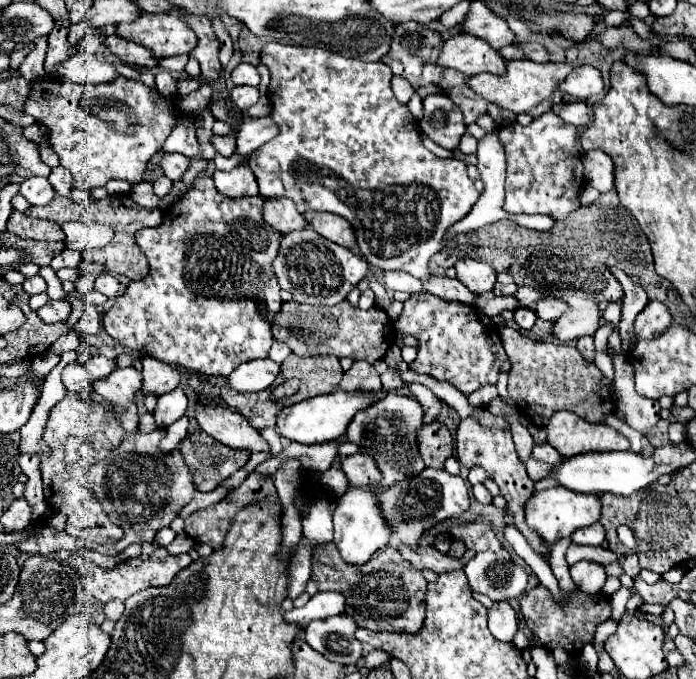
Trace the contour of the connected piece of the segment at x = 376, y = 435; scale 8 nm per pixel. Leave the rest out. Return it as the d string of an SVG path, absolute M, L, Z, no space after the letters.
M395 391L383 395L373 405L369 405L365 411L359 411L349 427L347 427L347 439L359 445L363 455L373 455L383 479L377 483L379 487L389 487L405 479L413 479L413 475L419 475L425 469L425 463L417 451L417 431L423 427L423 407L415 397L399 395Z

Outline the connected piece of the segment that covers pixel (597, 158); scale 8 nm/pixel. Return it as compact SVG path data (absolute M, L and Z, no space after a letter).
M585 151L581 155L585 165L585 181L597 191L605 193L613 189L613 161L603 151Z

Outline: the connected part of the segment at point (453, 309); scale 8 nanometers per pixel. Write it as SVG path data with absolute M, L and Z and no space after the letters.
M423 291L417 297L411 295L405 301L403 313L395 321L395 327L419 339L417 359L409 363L409 367L417 373L431 375L439 381L451 383L463 395L469 395L483 385L497 383L497 375L501 371L509 371L507 353L501 345L497 325L481 309L473 305L443 301Z

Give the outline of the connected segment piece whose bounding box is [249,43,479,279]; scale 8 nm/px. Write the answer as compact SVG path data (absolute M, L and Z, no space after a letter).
M267 43L261 49L261 61L271 71L271 85L269 85L271 119L277 123L279 135L273 141L259 147L249 157L249 167L253 169L253 173L257 177L257 183L259 183L259 195L265 197L265 199L269 199L269 197L289 197L297 203L297 209L301 213L311 211L311 209L313 211L337 213L353 225L353 229L357 233L359 249L361 249L361 253L363 253L363 257L369 265L375 265L375 267L385 269L385 271L407 271L417 279L429 279L431 277L429 267L427 267L429 253L439 251L439 243L441 243L441 237L443 237L445 229L449 225L457 223L459 219L463 219L471 211L475 201L479 199L479 191L475 189L473 181L469 179L469 175L465 171L465 163L455 161L455 159L439 159L423 147L413 115L409 113L409 109L405 105L401 105L395 99L395 95L391 91L393 73L389 71L389 67L385 63L365 63L365 61L357 61L357 59L345 59L339 53L333 53L333 51L323 49L323 47L301 47L301 45L281 45L281 43Z

